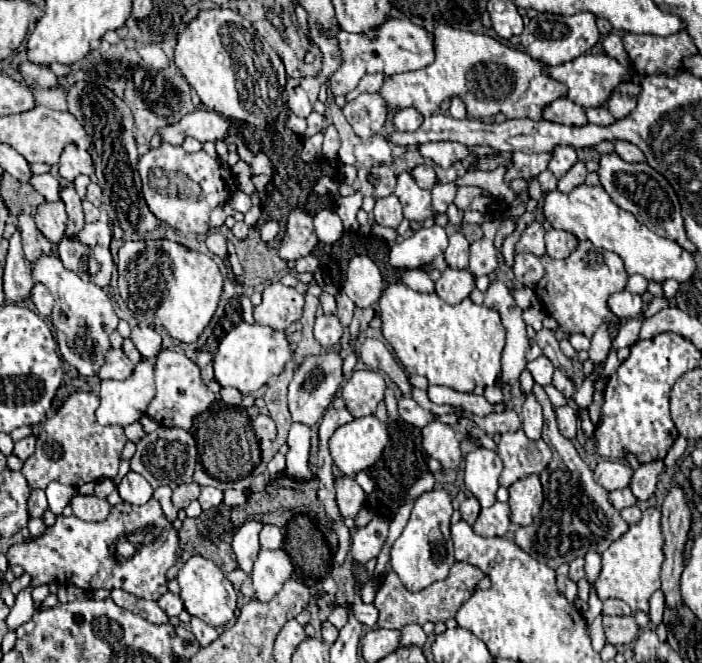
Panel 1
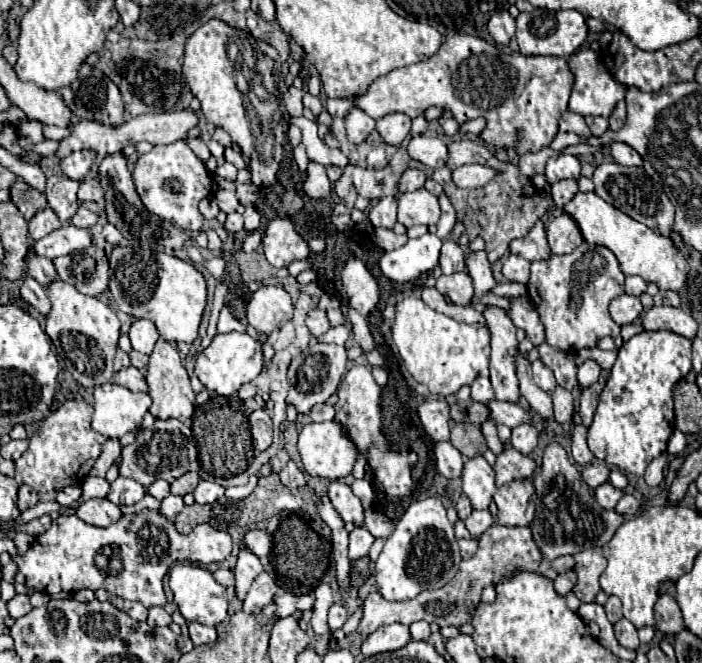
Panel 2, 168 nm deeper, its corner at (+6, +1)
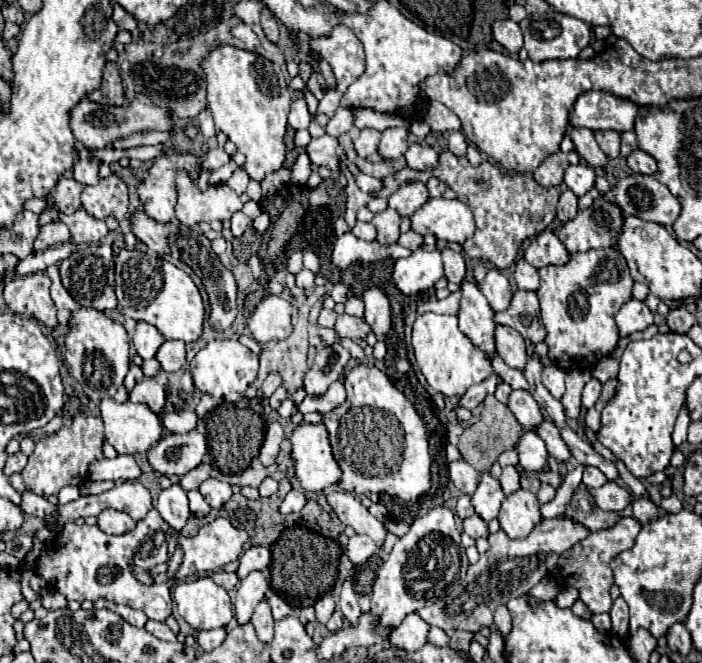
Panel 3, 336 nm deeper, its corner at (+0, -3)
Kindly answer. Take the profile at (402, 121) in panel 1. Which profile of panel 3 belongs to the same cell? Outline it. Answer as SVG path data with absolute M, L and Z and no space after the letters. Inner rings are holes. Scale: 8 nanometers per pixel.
M389 127L383 131L379 153L383 159L397 159L407 151L407 135L409 131L405 127Z

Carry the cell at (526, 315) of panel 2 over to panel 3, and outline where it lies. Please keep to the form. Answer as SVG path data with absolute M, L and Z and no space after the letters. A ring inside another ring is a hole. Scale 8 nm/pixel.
M515 291L511 305L505 311L495 313L497 325L507 325L519 331L525 339L531 339L535 345L545 341L545 327L539 317L539 301L533 291Z

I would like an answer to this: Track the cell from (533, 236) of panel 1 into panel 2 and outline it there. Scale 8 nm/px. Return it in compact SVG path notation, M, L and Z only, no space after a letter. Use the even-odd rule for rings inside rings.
M537 221L537 223L533 225L533 229L531 229L525 237L515 239L509 249L511 249L511 253L525 257L527 261L549 259L549 257L551 257L551 251L549 251L549 245L547 245L545 225L543 225L541 221Z

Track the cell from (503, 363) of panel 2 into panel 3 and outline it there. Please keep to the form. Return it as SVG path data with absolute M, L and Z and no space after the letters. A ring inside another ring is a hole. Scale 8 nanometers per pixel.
M513 389L511 395L509 395L507 407L513 411L513 415L517 417L517 421L519 421L525 429L533 429L535 423L539 423L539 419L543 419L537 401L535 401L533 395L531 395L529 391L525 391L525 389Z

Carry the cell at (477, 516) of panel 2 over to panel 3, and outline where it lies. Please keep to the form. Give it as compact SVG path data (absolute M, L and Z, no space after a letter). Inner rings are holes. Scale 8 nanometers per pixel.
M479 515L467 517L467 519L463 521L463 531L465 531L469 537L473 537L473 539L477 539L477 537L487 537L487 535L489 535L487 523L485 523Z

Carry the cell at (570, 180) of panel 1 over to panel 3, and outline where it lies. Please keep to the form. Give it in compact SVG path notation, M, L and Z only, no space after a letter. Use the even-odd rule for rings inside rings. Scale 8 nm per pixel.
M563 191L561 193L561 199L559 199L559 205L557 205L557 217L559 221L569 221L577 215L577 195L573 191Z

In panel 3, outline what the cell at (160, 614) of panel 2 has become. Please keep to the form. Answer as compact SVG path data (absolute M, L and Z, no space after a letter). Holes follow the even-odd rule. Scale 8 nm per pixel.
M147 621L147 631L151 631L155 637L163 639L163 641L175 641L175 633L161 621Z

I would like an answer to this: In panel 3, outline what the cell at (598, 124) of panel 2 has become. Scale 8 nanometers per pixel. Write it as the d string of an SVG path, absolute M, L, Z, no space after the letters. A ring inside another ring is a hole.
M611 129L609 131L595 131L595 139L607 157L615 159L619 155L619 133L617 131L611 131Z

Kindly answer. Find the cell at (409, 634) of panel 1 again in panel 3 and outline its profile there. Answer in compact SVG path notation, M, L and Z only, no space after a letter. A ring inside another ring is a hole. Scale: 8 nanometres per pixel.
M431 627L431 629L429 629L429 637L427 637L427 641L433 643L433 645L437 645L437 647L447 647L447 645L449 645L449 637L447 637L447 633L445 633L443 629L439 629L439 627Z

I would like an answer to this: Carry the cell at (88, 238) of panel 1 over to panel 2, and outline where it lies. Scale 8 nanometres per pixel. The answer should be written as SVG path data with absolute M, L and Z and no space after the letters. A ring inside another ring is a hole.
M65 225L43 239L35 241L27 253L29 255L45 255L47 259L55 259L61 255L69 255L77 249L85 249L91 245L91 235L89 229L79 229L73 225Z

